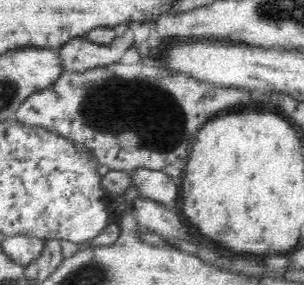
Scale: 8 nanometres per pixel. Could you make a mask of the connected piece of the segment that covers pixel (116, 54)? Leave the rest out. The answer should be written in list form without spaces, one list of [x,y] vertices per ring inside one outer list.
[[[128,29],[108,45],[98,45],[88,41],[85,36],[80,36],[70,39],[58,50],[64,71],[81,72],[122,61],[124,53],[133,45],[134,34]]]

